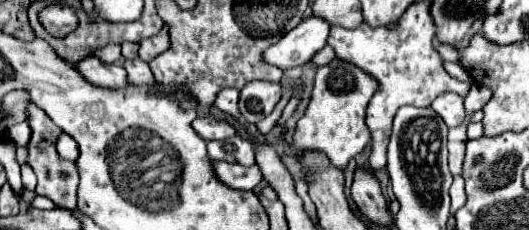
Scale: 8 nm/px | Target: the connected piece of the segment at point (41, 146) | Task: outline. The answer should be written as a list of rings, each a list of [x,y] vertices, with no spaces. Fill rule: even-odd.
[[[27,102],[27,122],[31,126],[31,140],[27,144],[27,152],[29,152],[29,166],[35,170],[37,176],[37,194],[47,196],[49,200],[55,202],[55,206],[61,208],[75,208],[77,206],[77,186],[79,186],[79,174],[77,174],[77,166],[75,162],[63,160],[57,154],[57,138],[61,136],[61,130],[57,126],[53,126],[53,120],[39,108],[33,106],[33,102]],[[61,170],[67,170],[67,178],[61,178]]]

